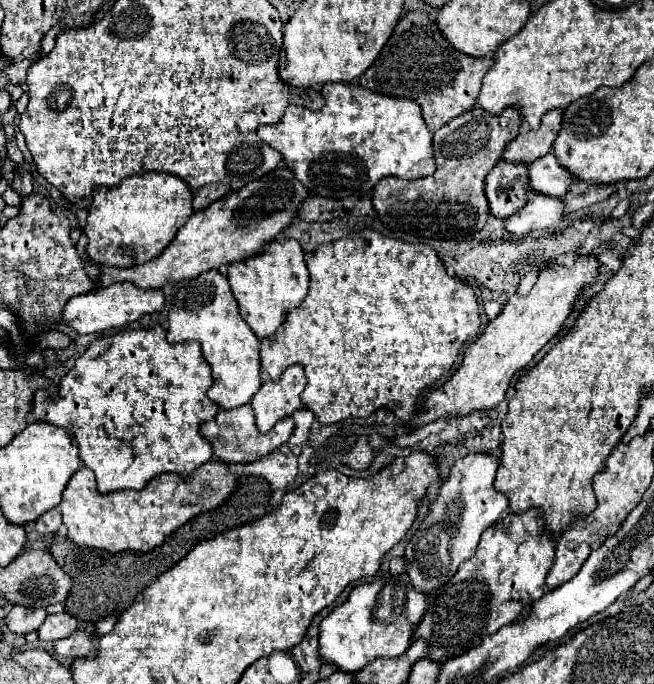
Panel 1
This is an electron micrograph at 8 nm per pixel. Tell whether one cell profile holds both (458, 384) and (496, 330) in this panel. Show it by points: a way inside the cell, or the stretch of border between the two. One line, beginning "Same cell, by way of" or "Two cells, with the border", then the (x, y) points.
Same cell, by way of (476, 358)

